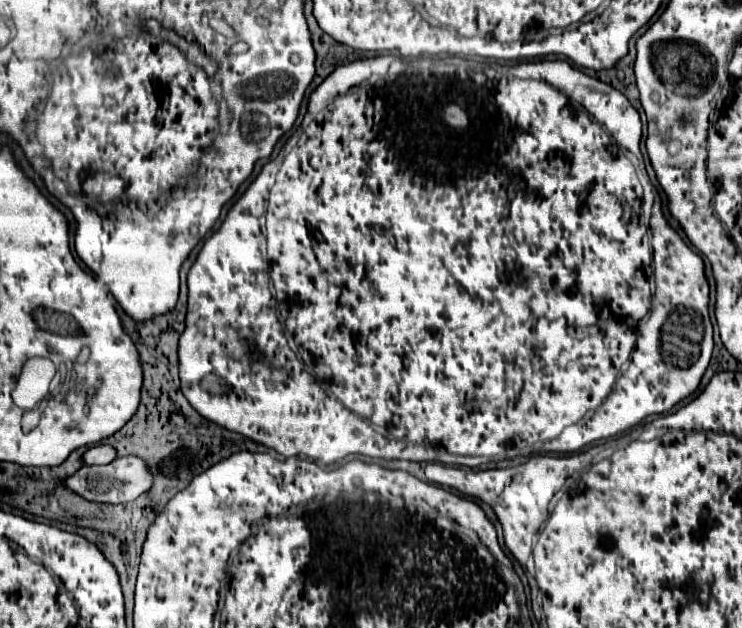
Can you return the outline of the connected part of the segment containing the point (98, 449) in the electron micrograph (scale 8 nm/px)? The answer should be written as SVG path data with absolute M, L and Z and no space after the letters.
M98 444L86 450L84 464L110 464L116 458L116 448L110 444Z

